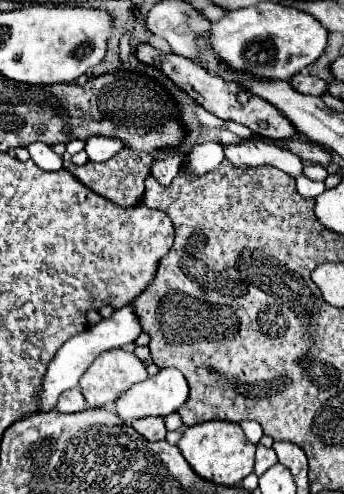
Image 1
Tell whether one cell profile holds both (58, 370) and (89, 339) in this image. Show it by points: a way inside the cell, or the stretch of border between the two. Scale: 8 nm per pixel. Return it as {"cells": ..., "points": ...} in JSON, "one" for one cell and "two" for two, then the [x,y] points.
{"cells":"one","points":[[76,353]]}

